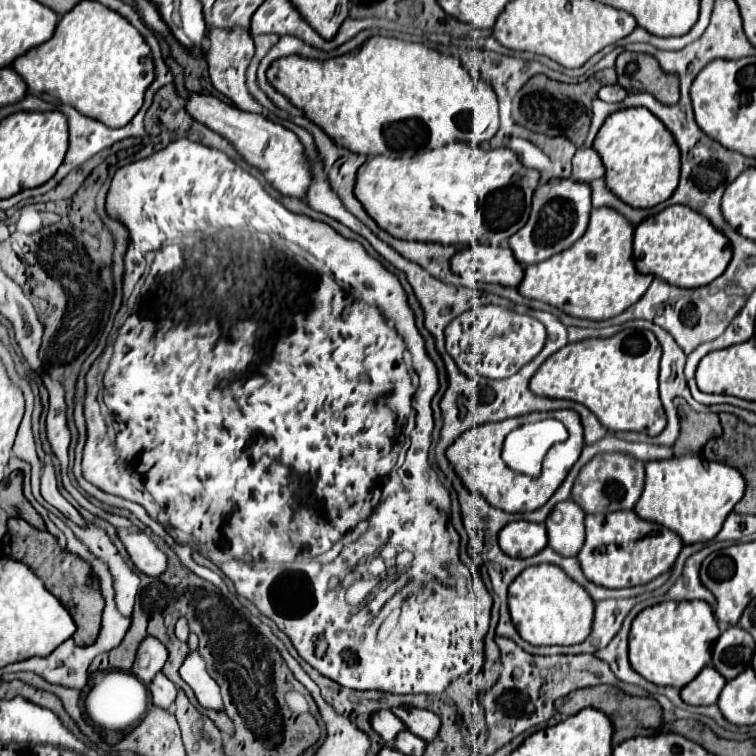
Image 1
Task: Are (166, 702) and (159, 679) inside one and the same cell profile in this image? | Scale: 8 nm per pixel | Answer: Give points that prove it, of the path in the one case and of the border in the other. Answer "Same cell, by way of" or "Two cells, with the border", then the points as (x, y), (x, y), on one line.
Same cell, by way of (167, 692)

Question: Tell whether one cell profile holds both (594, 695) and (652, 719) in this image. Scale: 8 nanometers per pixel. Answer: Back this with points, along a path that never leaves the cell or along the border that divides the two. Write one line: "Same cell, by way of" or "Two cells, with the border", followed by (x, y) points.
Same cell, by way of (623, 712)

